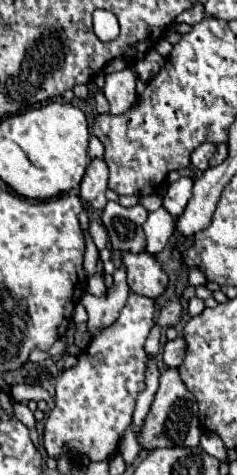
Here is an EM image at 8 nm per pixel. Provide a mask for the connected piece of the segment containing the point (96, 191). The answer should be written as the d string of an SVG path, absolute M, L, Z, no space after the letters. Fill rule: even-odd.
M94 158L94 160L90 160L88 170L86 170L84 178L82 178L80 198L86 200L88 204L92 204L94 208L102 210L106 206L106 196L104 196L106 188L108 188L106 164L104 164L104 160Z

